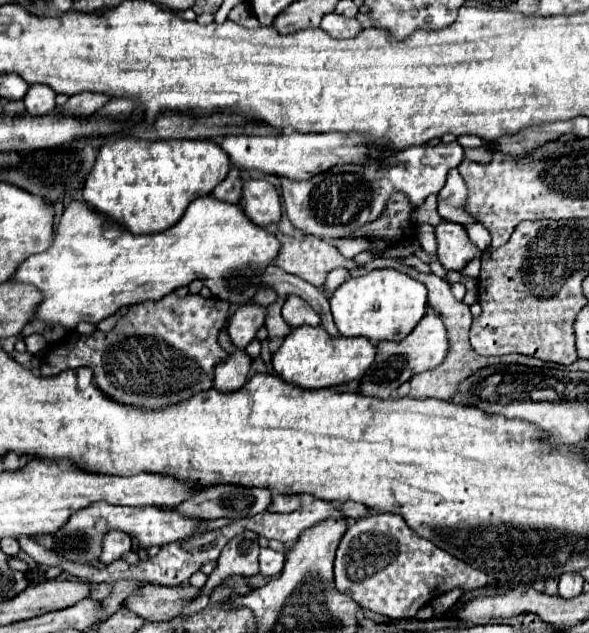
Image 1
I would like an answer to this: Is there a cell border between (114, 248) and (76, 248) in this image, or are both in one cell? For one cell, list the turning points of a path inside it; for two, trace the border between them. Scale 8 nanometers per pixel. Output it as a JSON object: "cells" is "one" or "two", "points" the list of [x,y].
{"cells":"one","points":[[96,254]]}

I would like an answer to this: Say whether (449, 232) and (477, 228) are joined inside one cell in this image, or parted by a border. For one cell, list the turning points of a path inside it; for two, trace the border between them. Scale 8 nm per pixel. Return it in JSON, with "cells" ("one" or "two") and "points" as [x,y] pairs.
{"cells":"two","points":[[466,226],[466,231],[468,233],[469,239],[477,247],[479,247],[481,252]]}

